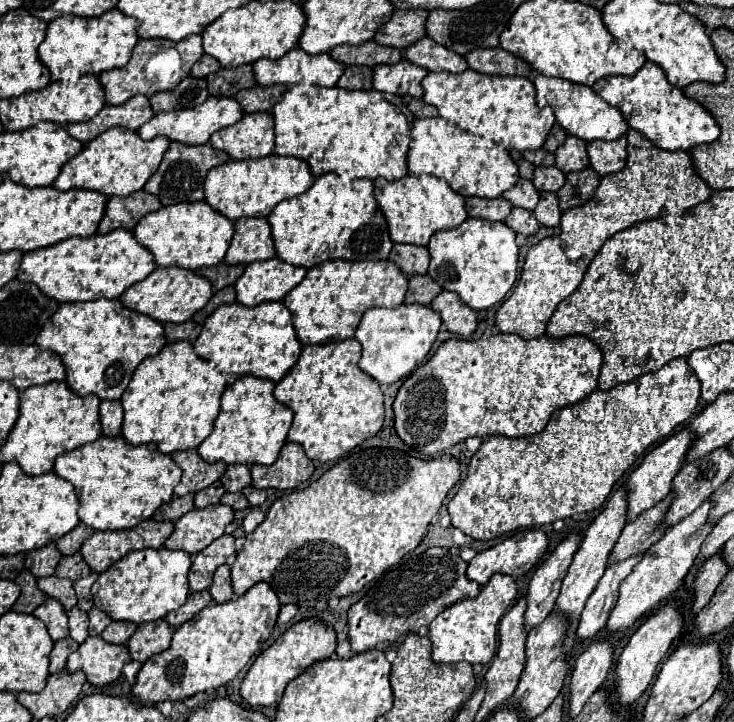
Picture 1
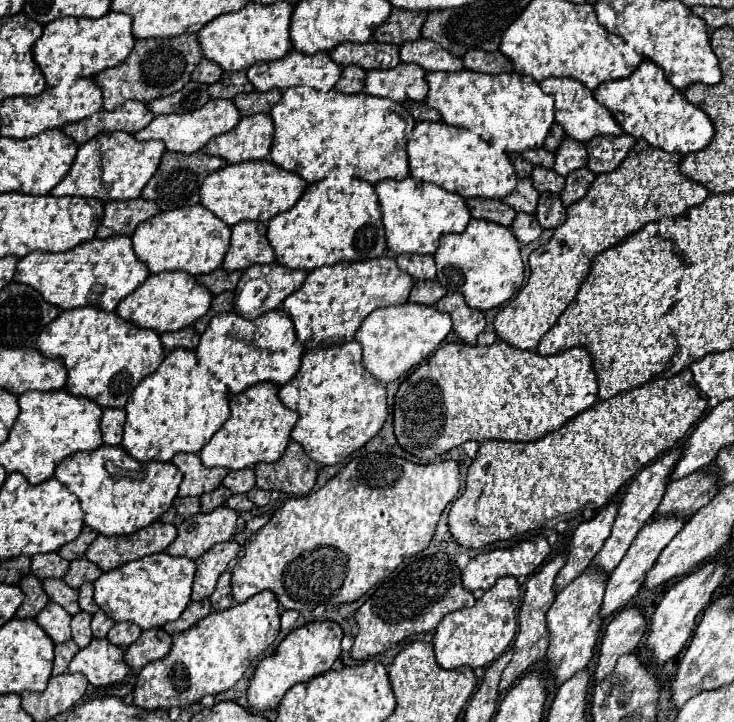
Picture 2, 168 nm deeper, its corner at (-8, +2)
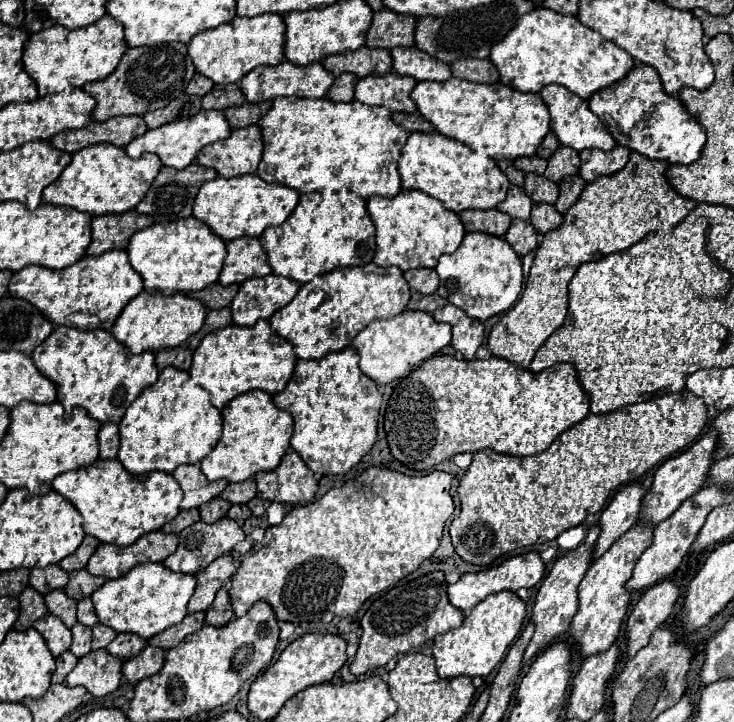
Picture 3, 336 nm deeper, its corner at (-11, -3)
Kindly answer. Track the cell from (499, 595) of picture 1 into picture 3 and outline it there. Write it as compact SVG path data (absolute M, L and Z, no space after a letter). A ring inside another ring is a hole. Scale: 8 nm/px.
M500 591L480 601L460 627L450 629L448 633L434 639L432 655L436 659L438 675L442 679L452 679L460 675L488 677L498 667L508 647L518 637L524 617L526 617L524 601L512 591Z

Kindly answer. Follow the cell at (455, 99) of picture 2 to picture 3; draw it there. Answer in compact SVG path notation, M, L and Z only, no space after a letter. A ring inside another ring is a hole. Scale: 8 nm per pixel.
M448 79L442 83L420 81L410 93L418 107L418 113L434 125L434 129L450 139L456 139L494 161L518 157L532 157L542 143L544 135L550 131L550 115L538 93L520 93L510 87L480 85L462 79Z

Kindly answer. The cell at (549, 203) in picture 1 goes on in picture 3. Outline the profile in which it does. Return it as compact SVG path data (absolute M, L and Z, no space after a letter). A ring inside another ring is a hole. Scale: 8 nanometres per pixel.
M534 203L532 205L532 215L530 215L530 223L534 225L534 229L538 233L548 233L552 229L556 229L562 223L562 215L554 209L554 205L548 203Z

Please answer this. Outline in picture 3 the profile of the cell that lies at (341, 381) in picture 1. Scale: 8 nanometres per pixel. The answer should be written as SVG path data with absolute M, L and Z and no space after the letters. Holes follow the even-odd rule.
M352 347L316 361L298 361L288 387L272 399L278 409L292 415L294 435L290 447L314 473L338 475L350 471L376 441L382 395L376 383L360 371L358 353Z

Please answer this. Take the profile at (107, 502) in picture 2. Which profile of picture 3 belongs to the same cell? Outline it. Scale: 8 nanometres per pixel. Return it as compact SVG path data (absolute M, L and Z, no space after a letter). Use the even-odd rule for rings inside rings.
M102 459L78 471L62 473L54 479L52 487L78 509L82 515L82 527L88 535L114 545L132 545L142 535L158 531L178 515L182 501L182 489L172 475L160 471L132 475L120 461Z

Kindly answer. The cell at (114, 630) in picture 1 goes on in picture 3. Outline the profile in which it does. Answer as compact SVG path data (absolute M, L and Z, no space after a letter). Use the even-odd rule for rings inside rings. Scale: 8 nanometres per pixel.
M118 633L116 639L106 647L106 651L120 659L132 659L144 649L144 645L146 641L134 633Z

